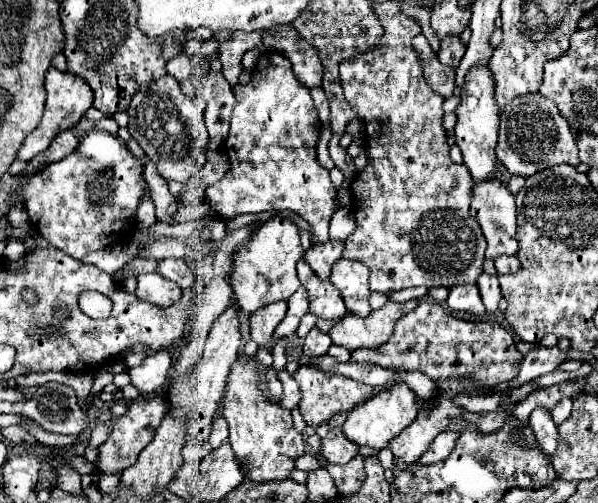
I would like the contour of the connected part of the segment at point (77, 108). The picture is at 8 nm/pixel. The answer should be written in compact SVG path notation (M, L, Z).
M49 68L47 78L45 78L45 90L47 90L45 114L43 114L39 126L25 138L25 142L19 150L19 156L17 156L19 160L25 160L25 162L35 158L39 152L47 150L57 134L71 130L85 116L85 112L93 106L93 90L81 76L75 76L71 72L59 72L55 68Z

